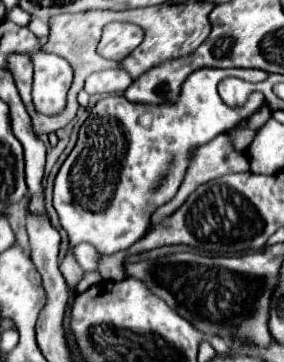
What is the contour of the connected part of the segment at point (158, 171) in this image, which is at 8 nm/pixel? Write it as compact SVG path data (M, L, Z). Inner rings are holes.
M201 68L185 80L179 104L131 104L125 96L109 96L91 108L73 152L55 178L53 190L53 206L69 236L69 252L59 264L69 288L77 290L85 274L73 256L77 244L89 242L101 254L115 254L133 246L147 232L153 212L177 194L191 148L229 132L265 102L263 94L255 92L243 108L229 108L217 92L217 84L227 76L263 82L267 72Z

